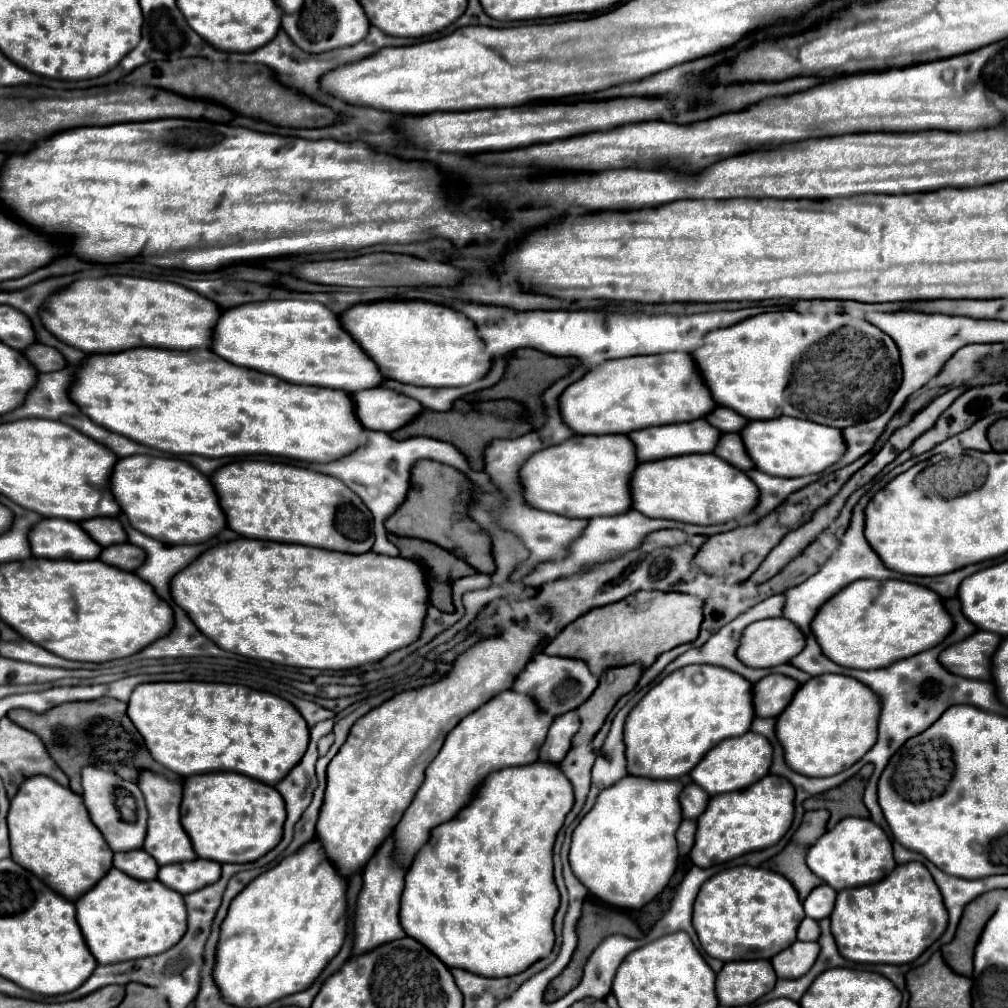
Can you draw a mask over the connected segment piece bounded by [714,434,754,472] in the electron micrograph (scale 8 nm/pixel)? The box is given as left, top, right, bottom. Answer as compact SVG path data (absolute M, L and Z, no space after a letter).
M722 434L720 436L720 444L716 444L716 456L720 456L722 460L726 460L728 464L732 464L734 468L740 468L742 472L754 468L754 462L750 460L750 456L746 454L740 434Z

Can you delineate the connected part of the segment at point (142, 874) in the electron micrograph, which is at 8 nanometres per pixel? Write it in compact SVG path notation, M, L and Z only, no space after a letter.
M142 848L130 852L116 852L114 866L136 880L152 880L158 872L158 864L152 860L152 856L148 856L148 852L142 852Z

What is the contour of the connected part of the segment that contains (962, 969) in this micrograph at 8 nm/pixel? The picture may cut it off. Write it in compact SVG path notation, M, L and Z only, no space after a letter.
M992 890L992 892L972 900L964 910L964 916L958 924L954 940L950 944L942 946L944 960L954 972L964 974L964 976L972 976L974 948L976 948L980 934L988 922L988 910L986 908L992 908L992 912L994 912L994 908L1000 900L1000 892L1004 892L1004 890Z

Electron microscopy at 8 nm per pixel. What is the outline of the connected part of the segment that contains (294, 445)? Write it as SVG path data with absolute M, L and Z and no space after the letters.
M132 348L116 354L90 354L76 368L76 386L72 386L70 396L102 428L168 454L198 454L206 458L274 454L306 462L332 462L354 452L364 442L364 428L356 420L346 392L290 384L278 376L236 366L212 350L168 352L162 348Z

